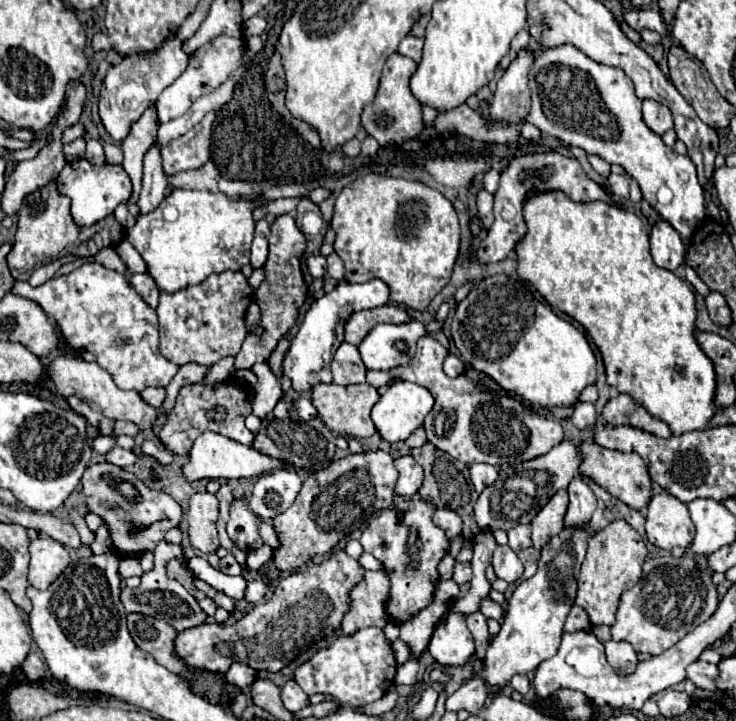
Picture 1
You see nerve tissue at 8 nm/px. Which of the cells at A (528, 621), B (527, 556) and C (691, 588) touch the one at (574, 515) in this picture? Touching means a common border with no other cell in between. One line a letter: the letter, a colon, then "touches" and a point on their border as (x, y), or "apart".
A: touches (577, 526)
B: apart
C: apart

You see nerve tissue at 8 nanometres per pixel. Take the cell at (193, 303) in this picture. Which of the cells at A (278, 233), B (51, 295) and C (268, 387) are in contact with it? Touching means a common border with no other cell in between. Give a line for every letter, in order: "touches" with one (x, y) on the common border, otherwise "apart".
A: touches (241, 345)
B: touches (158, 342)
C: apart

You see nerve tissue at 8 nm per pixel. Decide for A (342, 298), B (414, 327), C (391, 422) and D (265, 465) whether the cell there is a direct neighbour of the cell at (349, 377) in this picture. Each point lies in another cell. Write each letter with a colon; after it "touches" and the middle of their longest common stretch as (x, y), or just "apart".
A: touches (330, 361)
B: touches (361, 358)
C: apart
D: apart

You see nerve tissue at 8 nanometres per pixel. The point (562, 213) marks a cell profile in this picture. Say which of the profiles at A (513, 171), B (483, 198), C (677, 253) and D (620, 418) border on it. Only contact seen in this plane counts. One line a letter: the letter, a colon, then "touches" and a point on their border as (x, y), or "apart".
A: touches (549, 191)
B: apart
C: touches (652, 256)
D: touches (647, 410)

